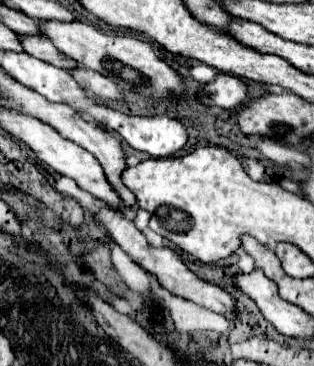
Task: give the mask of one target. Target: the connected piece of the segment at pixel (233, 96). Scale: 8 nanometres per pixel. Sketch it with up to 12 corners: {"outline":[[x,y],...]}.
{"outline":[[218,73],[206,85],[206,105],[222,109],[242,107],[248,85]]}

